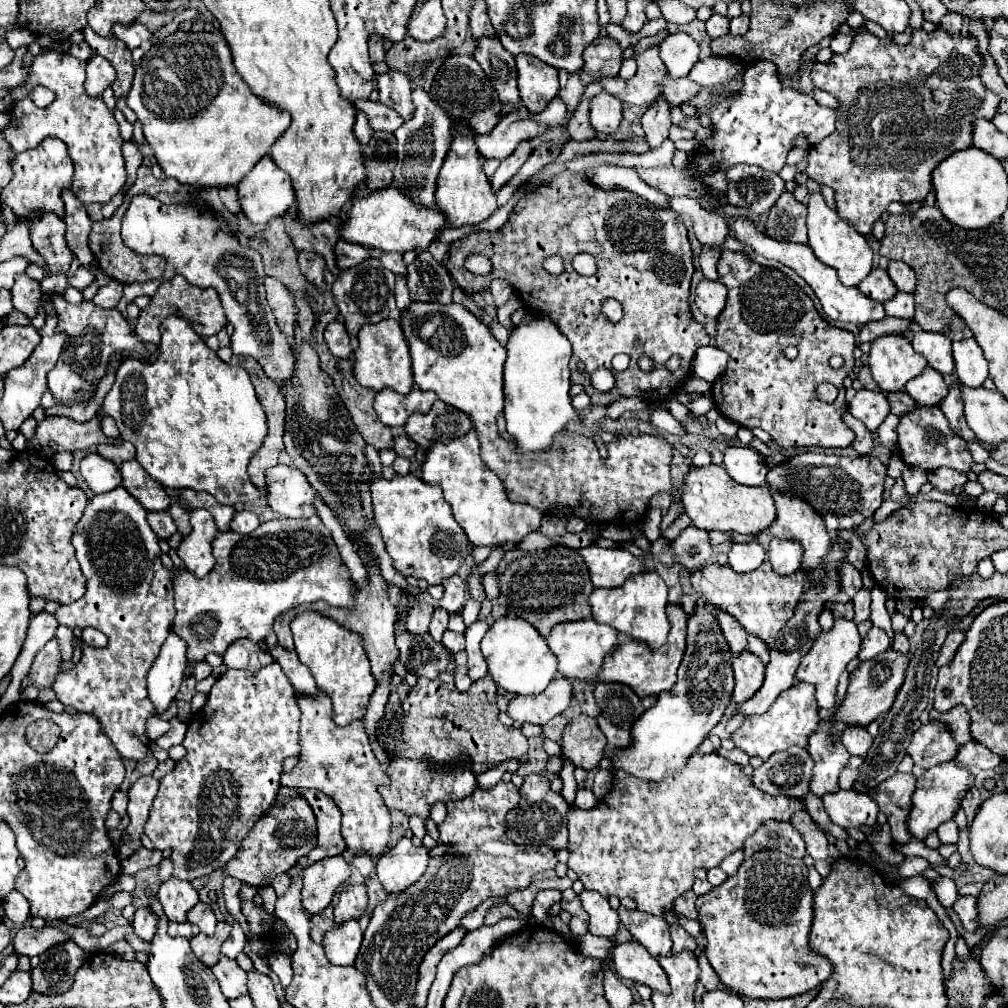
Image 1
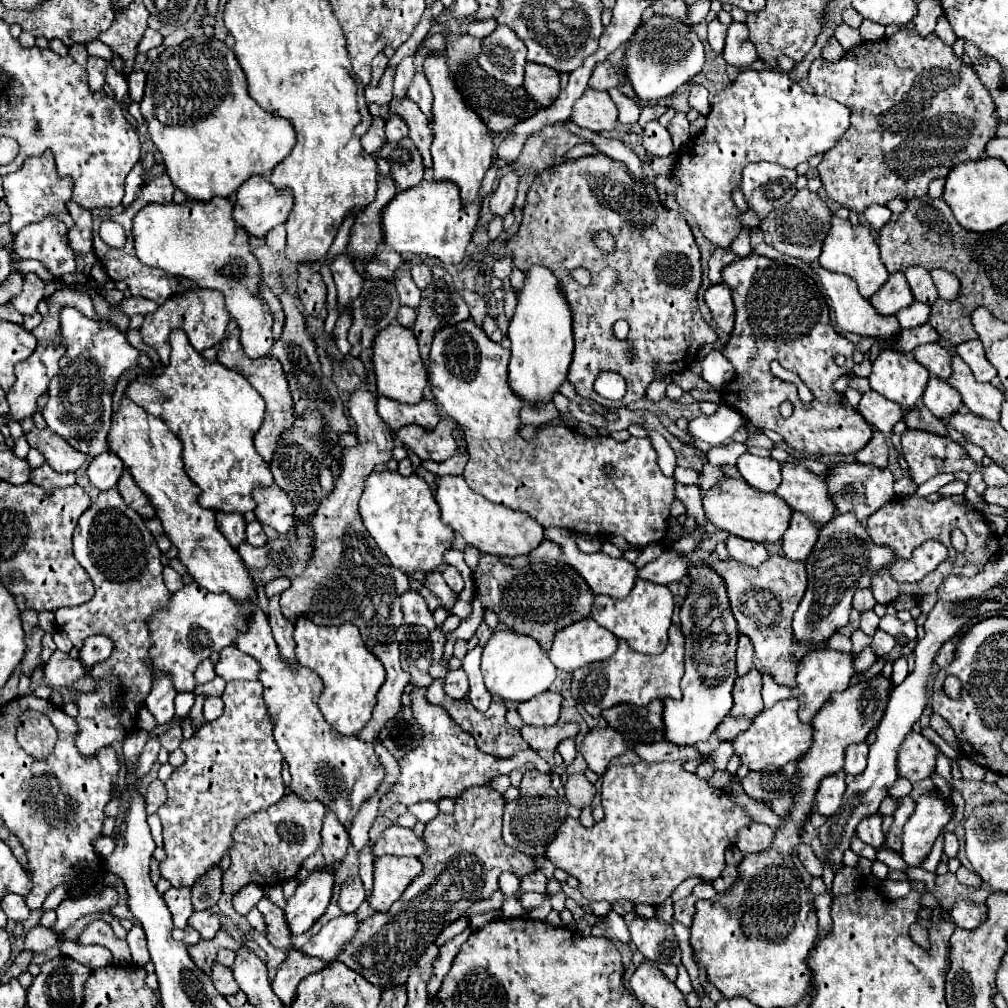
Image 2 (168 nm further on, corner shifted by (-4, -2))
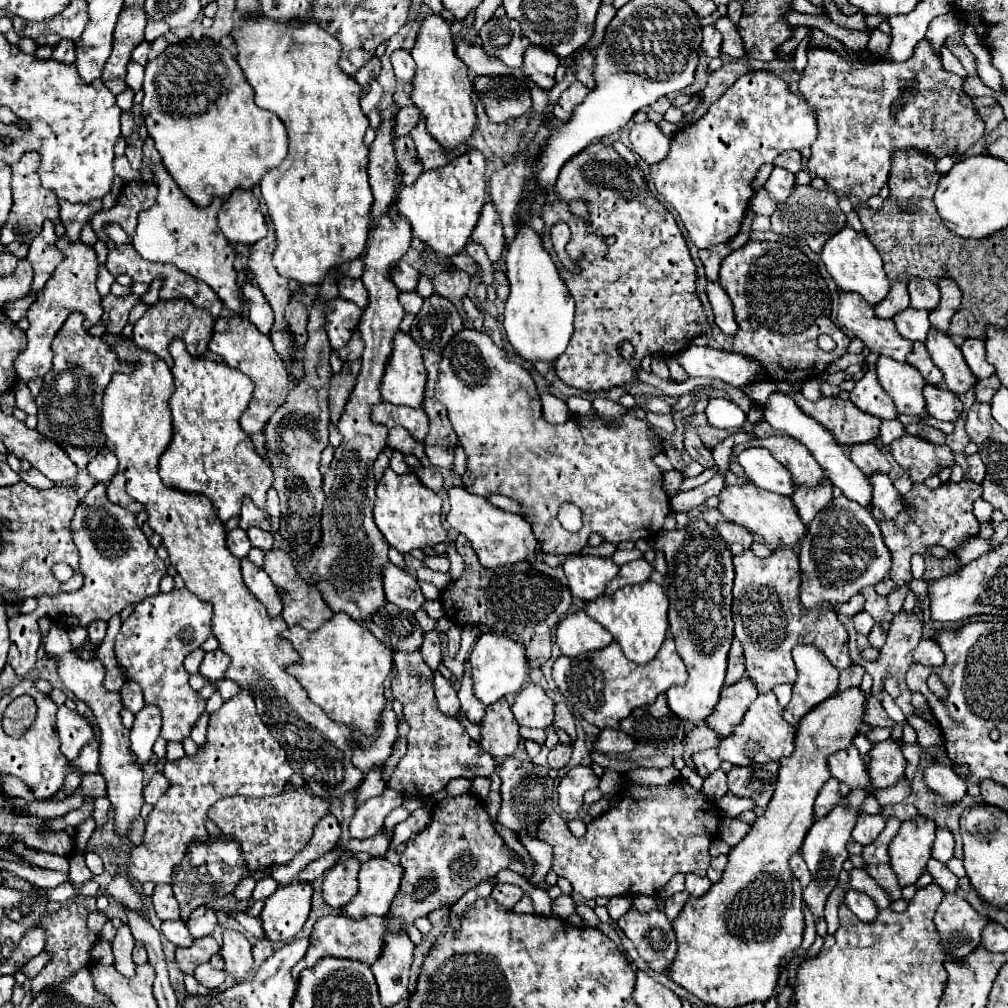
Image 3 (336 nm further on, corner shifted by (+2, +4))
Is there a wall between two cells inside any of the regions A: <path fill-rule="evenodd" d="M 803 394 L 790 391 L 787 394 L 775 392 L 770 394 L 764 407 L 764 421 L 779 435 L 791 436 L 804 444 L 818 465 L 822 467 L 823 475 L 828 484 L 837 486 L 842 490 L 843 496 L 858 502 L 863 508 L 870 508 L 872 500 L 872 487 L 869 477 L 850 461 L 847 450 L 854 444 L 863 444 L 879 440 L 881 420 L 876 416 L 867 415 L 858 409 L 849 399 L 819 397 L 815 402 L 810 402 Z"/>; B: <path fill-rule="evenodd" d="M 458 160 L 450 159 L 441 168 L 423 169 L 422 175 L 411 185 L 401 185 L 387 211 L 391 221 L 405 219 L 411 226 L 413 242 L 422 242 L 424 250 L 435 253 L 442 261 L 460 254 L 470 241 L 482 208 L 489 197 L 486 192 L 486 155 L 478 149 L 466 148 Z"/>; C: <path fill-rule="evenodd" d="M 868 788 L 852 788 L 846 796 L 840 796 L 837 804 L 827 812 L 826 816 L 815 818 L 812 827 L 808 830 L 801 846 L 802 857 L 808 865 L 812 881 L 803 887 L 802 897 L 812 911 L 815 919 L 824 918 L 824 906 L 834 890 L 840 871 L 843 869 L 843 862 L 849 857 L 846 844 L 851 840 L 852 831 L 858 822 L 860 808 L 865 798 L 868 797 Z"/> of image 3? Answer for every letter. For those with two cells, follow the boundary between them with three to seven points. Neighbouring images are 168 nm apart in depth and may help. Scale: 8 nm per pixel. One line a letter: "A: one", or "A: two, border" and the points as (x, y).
A: two, border (785, 394), (799, 409), (815, 419), (828, 431), (837, 443), (846, 448)
B: one
C: one

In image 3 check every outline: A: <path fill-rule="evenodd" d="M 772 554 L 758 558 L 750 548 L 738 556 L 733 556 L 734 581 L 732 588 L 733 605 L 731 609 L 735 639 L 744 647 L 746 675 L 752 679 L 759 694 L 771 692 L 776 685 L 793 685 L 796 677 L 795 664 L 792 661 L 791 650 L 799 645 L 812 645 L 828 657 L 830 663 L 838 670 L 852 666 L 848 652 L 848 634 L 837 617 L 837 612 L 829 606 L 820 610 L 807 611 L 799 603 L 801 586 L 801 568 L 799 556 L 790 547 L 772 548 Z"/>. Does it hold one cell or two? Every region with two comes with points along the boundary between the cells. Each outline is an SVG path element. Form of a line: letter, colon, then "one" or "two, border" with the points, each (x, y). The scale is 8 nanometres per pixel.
A: one

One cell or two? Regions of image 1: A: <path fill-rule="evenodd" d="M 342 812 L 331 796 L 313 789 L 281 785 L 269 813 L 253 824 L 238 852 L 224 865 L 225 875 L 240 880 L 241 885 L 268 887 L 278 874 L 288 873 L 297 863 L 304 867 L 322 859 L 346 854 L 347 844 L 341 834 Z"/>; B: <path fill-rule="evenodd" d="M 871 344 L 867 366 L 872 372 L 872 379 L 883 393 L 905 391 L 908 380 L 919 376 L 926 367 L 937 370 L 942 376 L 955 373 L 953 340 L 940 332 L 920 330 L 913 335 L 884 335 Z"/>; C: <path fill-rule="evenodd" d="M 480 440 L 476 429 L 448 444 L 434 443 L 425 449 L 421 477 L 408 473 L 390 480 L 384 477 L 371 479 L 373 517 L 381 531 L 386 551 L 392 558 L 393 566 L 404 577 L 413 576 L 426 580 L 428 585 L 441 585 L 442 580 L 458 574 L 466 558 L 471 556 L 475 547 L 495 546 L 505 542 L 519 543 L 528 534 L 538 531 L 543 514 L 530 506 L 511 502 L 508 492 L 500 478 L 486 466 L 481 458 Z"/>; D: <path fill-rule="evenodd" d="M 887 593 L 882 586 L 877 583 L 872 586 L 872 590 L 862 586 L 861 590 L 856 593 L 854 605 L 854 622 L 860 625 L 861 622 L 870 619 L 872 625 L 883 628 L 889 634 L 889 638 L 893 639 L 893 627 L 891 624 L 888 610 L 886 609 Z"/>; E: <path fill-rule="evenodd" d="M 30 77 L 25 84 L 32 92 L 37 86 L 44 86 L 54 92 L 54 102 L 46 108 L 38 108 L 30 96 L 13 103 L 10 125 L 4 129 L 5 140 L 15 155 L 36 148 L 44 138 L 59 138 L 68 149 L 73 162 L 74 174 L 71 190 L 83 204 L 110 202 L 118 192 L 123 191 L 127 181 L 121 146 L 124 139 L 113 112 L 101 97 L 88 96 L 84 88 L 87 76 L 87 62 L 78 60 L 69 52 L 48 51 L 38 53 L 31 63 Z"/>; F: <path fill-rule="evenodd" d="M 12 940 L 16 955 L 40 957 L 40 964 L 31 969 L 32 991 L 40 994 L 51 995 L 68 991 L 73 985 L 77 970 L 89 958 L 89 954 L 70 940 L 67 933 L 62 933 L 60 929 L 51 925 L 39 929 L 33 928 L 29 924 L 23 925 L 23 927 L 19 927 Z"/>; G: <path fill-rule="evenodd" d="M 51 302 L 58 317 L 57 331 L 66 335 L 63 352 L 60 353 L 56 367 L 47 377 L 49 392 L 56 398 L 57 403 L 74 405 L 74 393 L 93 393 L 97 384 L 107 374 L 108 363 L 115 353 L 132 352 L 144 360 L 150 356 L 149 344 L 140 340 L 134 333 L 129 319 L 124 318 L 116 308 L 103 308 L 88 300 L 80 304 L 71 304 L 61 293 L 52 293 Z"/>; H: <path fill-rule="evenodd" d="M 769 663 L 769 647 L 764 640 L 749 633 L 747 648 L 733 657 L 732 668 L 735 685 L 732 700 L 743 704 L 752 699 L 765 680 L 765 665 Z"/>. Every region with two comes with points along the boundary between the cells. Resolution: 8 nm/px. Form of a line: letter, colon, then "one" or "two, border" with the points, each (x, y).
A: two, border (270, 809), (296, 796), (303, 797), (307, 801), (316, 820), (316, 842), (299, 862)
B: two, border (910, 335), (911, 345), (923, 357), (927, 366)
C: two, border (420, 479), (440, 487), (442, 498), (448, 504), (455, 521), (474, 547)
D: two, border (871, 590), (870, 604), (870, 618)
E: one
F: two, border (69, 939), (52, 945), (40, 956)
G: one
H: two, border (745, 650), (748, 649), (755, 653), (765, 664)

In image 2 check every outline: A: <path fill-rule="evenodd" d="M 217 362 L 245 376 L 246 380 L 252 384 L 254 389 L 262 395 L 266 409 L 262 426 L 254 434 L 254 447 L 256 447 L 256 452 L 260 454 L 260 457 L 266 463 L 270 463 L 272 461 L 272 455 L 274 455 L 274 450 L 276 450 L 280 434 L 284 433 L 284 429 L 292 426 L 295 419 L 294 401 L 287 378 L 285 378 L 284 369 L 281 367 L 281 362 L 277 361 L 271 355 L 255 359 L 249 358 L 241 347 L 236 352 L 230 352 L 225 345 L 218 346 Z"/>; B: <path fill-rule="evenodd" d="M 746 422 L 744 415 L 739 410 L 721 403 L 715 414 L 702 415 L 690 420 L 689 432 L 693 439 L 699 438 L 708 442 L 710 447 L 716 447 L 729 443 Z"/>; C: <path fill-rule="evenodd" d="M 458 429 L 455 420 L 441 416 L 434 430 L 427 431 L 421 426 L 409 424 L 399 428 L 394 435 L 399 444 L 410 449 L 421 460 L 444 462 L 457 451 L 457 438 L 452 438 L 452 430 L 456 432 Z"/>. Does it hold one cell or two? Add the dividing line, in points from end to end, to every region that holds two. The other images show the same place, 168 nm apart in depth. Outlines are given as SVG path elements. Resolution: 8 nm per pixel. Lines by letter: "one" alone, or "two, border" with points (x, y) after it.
A: one
B: one
C: one

